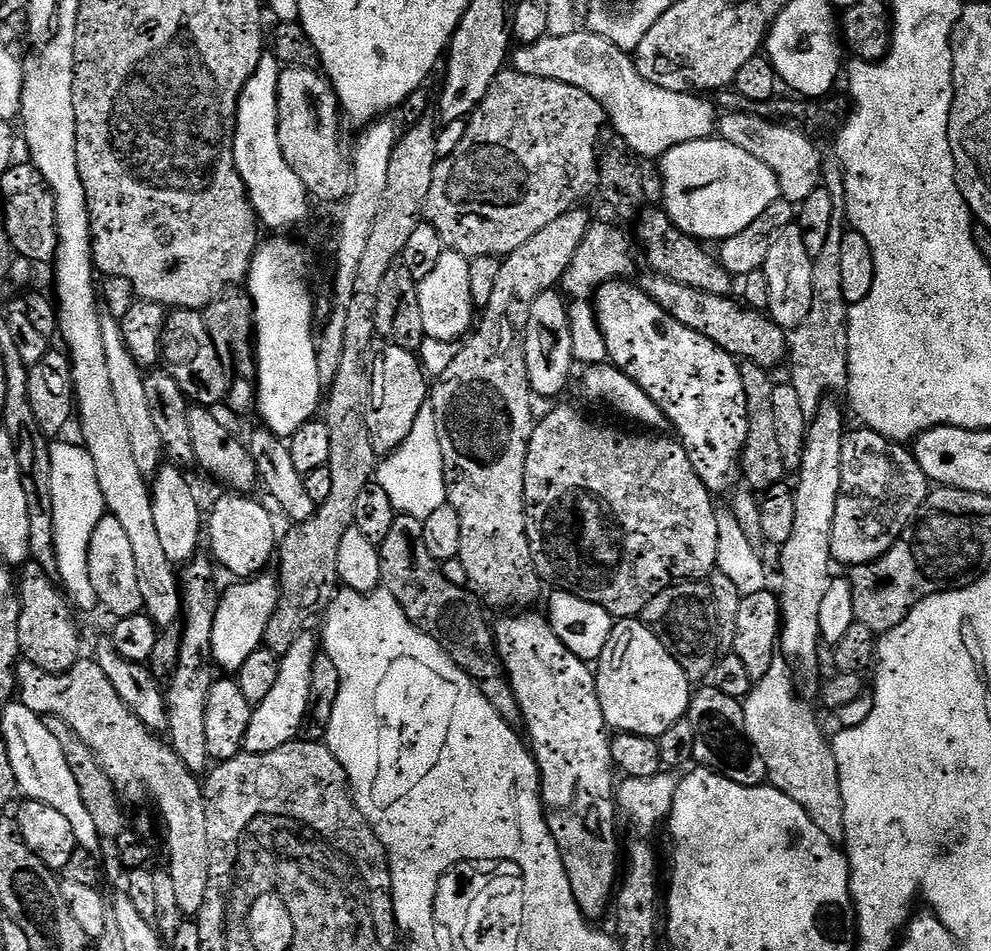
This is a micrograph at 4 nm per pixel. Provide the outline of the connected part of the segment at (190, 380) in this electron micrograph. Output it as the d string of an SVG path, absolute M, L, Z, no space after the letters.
M177 308L167 313L164 333L160 339L162 368L174 378L185 396L196 406L225 403L230 373L218 358L214 342L210 342L210 330L206 330L203 311L194 308Z

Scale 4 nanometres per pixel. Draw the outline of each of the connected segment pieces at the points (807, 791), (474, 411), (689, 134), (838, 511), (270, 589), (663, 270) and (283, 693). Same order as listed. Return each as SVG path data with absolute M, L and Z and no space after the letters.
M776 658L761 680L752 685L752 693L743 701L746 734L752 750L762 758L771 787L786 794L831 840L844 839L842 790L838 778L838 762L832 753L829 737L824 737L816 716L798 695L789 661Z
M577 206L572 211L562 214L562 218L554 218L554 222L550 222L550 226L546 226L542 230L538 230L538 234L534 234L534 238L530 238L530 242L526 242L526 246L518 246L518 250L514 250L510 255L503 257L500 260L500 269L498 270L498 279L494 281L494 294L490 294L490 302L483 305L482 312L484 317L479 317L478 323L475 325L474 331L463 341L461 353L454 358L453 362L447 367L446 372L441 376L435 377L434 383L430 388L430 403L434 410L434 422L438 426L438 442L442 442L442 458L444 459L444 481L448 487L448 504L458 514L458 522L460 523L460 555L459 560L462 566L466 568L466 578L468 584L474 589L477 597L489 609L492 608L508 608L504 610L528 610L533 607L532 604L540 596L540 588L542 589L542 581L536 567L532 561L530 554L530 546L528 545L528 519L524 513L524 475L526 474L526 450L530 446L530 438L532 437L532 425L534 423L534 415L532 416L532 400L534 401L534 393L532 384L528 381L528 371L526 370L526 358L524 357L524 341L522 339L522 329L525 320L528 318L528 307L534 302L534 298L538 298L538 294L543 292L551 292L563 281L564 271L568 268L570 262L578 246L582 242L582 238L586 238L586 230L590 223L590 217L583 212L583 207Z
M591 30L566 34L566 38L543 36L538 42L517 47L510 56L515 71L534 78L550 78L586 90L602 106L610 128L617 132L627 151L637 157L659 158L674 146L711 140L718 128L718 112L711 99L692 92L662 90L638 74L635 59L614 42Z
M863 426L857 429L857 432L849 431L842 442L842 482L838 490L838 506L834 506L834 530L830 534L832 559L843 566L874 562L891 550L896 539L908 529L912 517L924 505L930 491L926 474L903 443L887 440L882 434Z
M264 572L256 577L234 582L217 599L214 618L213 641L211 654L213 663L228 672L240 671L250 654L263 645L266 626L276 612L277 600L280 597L279 581L275 575Z
M645 207L638 217L640 223L640 244L644 247L644 256L653 273L660 276L669 276L674 282L682 286L690 286L694 290L706 290L706 294L718 294L719 296L732 296L732 284L734 278L720 264L719 255L707 252L701 241L687 236L668 217L663 207Z
M305 634L280 656L278 679L274 682L274 690L262 698L260 704L252 709L250 726L246 730L244 752L266 754L270 750L278 750L278 746L286 746L286 742L297 739L302 726L302 718L306 718L306 710L310 702L310 670L314 666L314 658L318 654L318 640L312 634Z

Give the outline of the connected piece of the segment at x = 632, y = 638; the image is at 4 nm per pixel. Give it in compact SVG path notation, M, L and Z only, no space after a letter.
M633 618L631 620L616 620L615 623L613 623L612 633L606 642L606 650L602 650L599 660L595 661L594 675L605 725L616 732L629 732L630 734L642 734L643 736L654 736L658 738L662 734L666 734L666 730L670 730L670 726L674 726L674 722L683 720L688 715L688 704L692 701L692 693L694 691L693 681L686 678L682 666L678 666L678 662L674 662L670 650L666 650L666 646L662 646L662 642L658 642L658 638L644 624L643 619Z

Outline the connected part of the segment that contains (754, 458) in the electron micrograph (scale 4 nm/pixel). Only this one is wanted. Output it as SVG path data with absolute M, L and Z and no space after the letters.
M749 360L740 364L742 374L742 390L746 394L746 410L748 411L748 433L744 443L742 457L742 473L749 489L756 494L765 494L776 484L785 479L786 469L782 460L781 443L777 442L774 423L773 395L776 389L771 380L769 369L758 366Z

